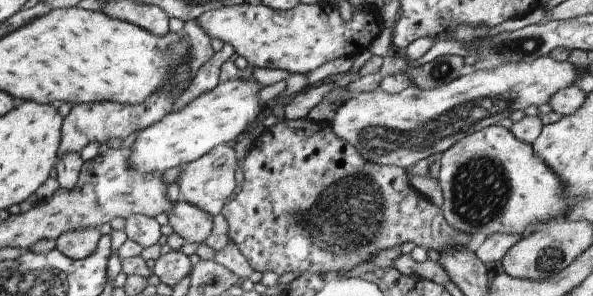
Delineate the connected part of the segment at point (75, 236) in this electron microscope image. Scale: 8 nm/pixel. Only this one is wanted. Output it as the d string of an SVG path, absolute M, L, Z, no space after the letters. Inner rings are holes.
M98 227L81 228L61 234L55 240L56 248L71 259L89 257L101 240Z

